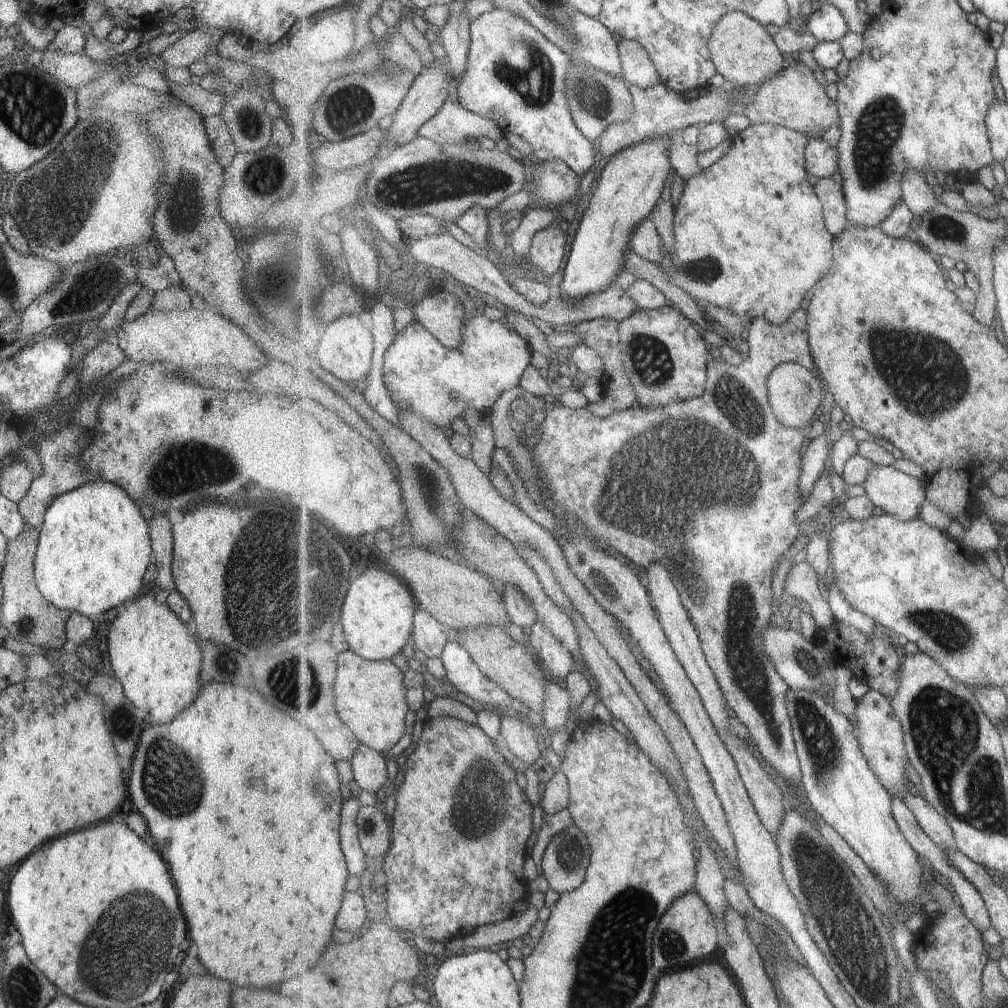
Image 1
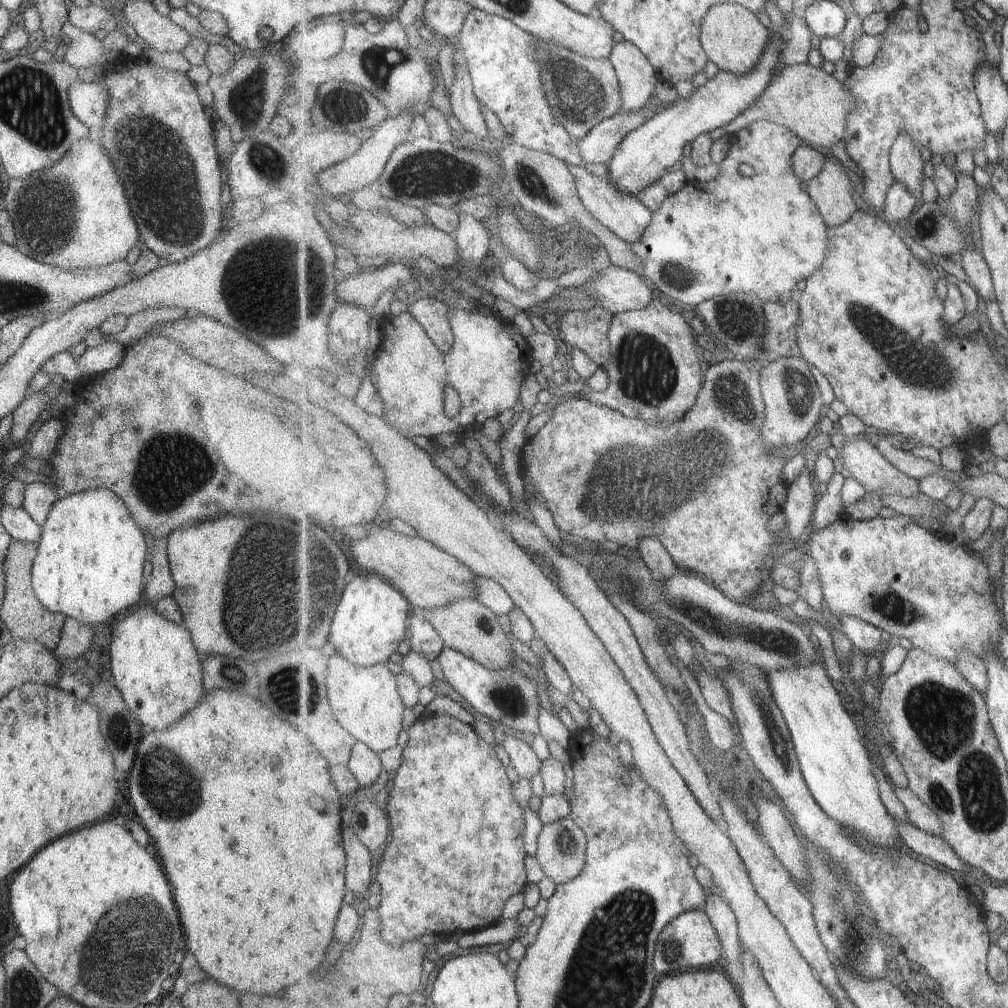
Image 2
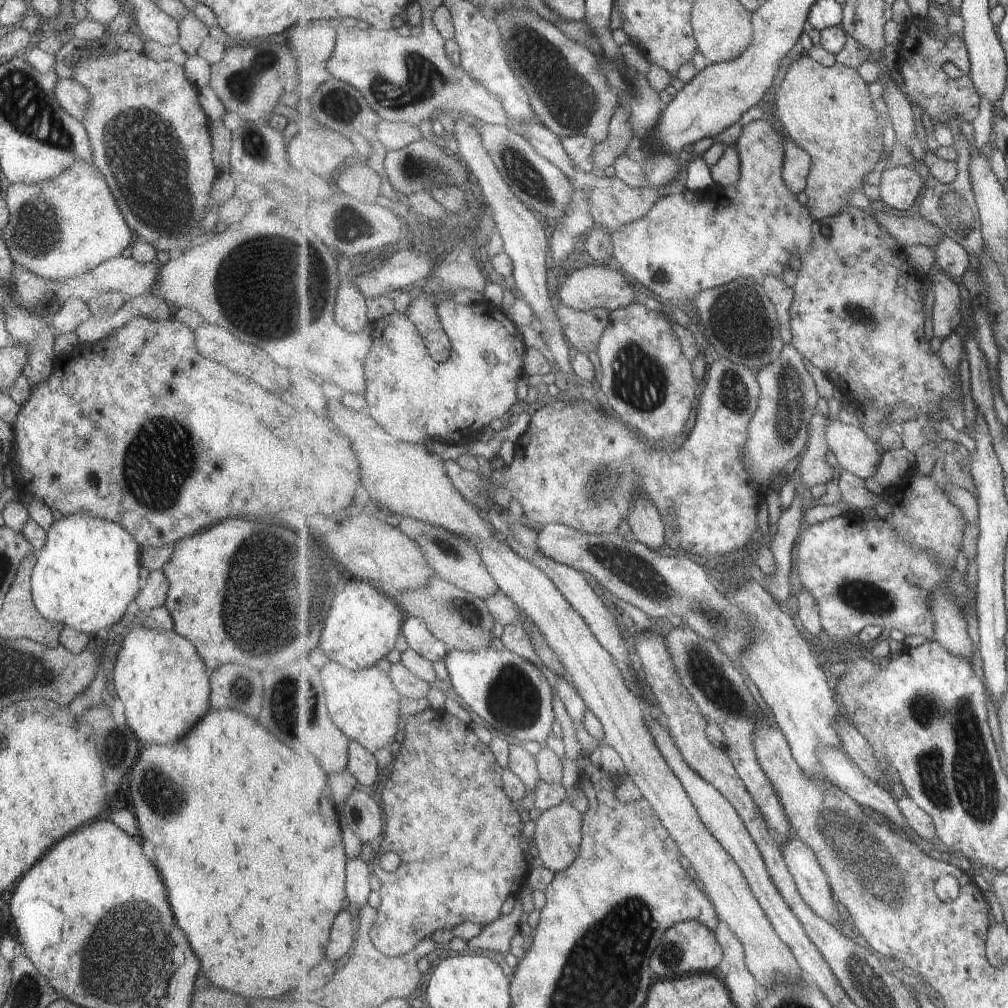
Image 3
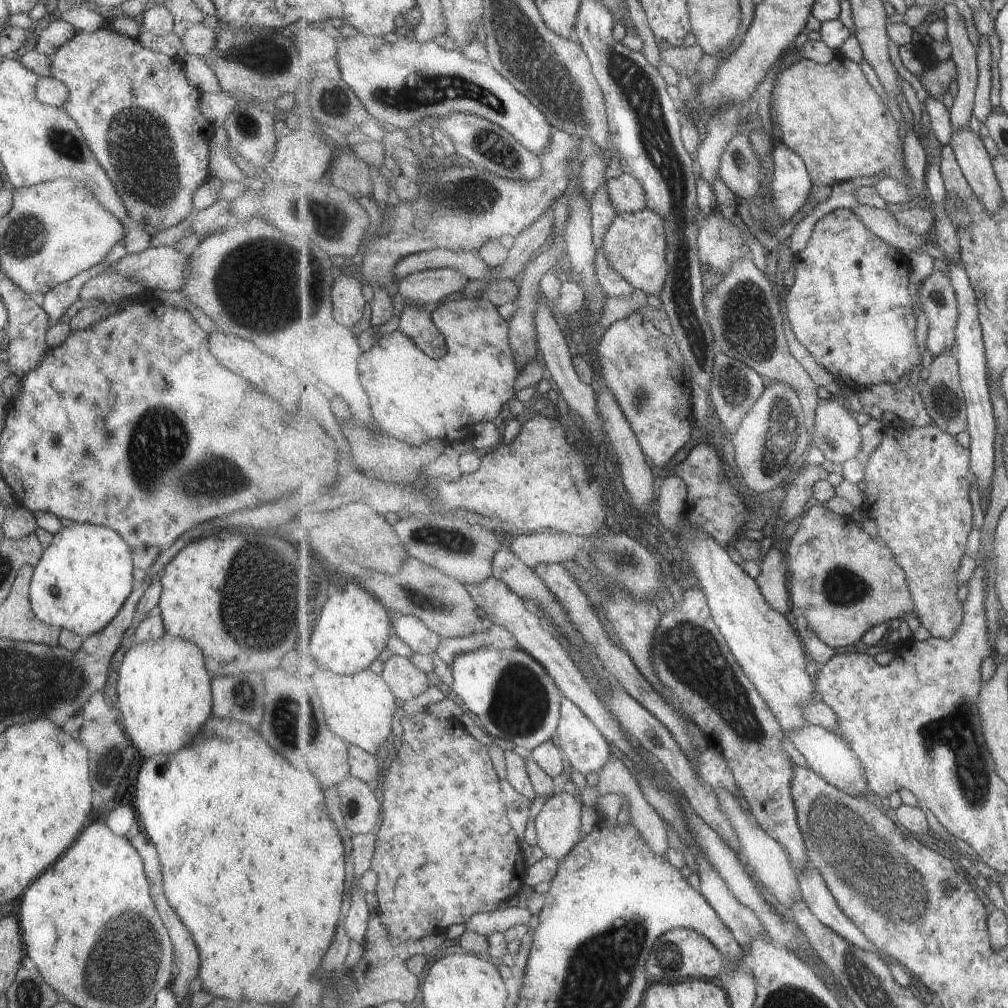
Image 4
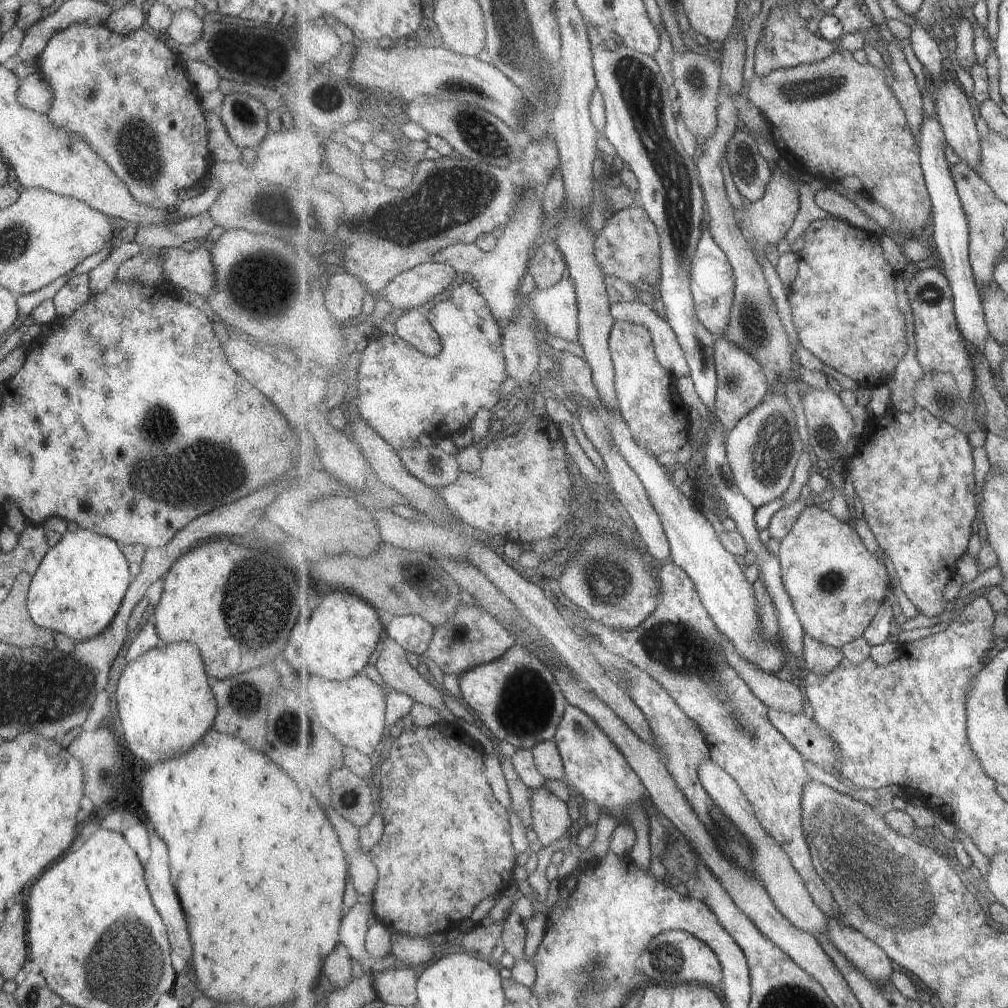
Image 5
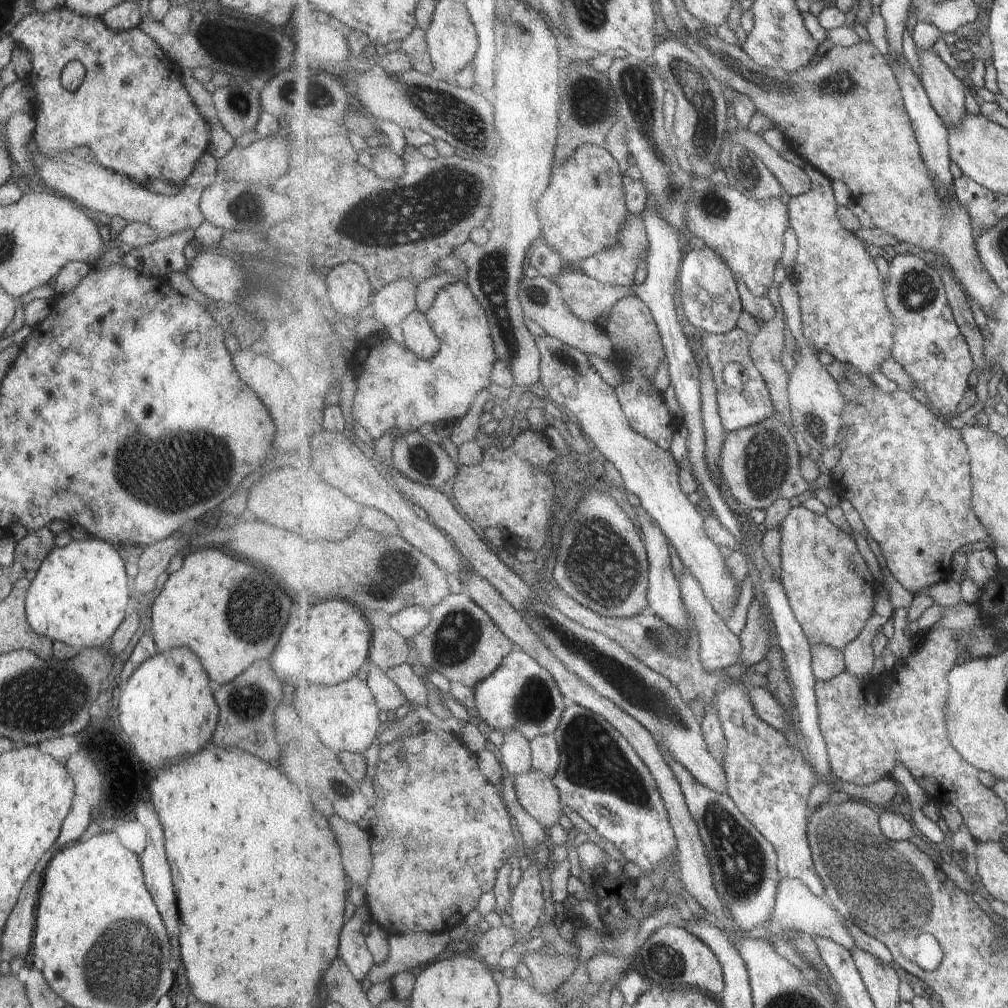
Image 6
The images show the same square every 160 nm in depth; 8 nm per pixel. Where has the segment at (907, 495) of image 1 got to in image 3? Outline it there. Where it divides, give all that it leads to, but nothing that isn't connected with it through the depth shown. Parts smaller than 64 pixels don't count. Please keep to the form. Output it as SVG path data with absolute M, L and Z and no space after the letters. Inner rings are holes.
M831 419L826 427L826 436L830 450L840 462L841 470L851 472L864 481L876 475L883 454L882 457L879 455L877 444L860 426Z

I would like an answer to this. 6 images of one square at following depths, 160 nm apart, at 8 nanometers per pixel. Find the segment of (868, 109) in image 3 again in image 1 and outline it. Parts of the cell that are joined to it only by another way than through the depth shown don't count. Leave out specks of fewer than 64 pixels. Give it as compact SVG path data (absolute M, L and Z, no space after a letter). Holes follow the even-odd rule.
M803 62L785 67L779 75L757 88L756 97L742 114L751 124L773 123L808 136L815 131L827 132L841 122L837 101L831 100L825 87L815 78L813 71ZM820 177L814 187L824 204L826 227L834 237L838 237L848 225L848 206L844 189L837 177Z

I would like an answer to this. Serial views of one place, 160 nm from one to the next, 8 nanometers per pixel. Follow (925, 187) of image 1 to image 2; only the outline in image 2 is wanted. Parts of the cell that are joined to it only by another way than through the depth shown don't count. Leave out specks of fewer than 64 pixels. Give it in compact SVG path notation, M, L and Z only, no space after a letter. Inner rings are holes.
M904 131L895 141L891 154L892 171L896 180L908 188L917 199L923 200L923 156L921 150L915 146L914 140Z

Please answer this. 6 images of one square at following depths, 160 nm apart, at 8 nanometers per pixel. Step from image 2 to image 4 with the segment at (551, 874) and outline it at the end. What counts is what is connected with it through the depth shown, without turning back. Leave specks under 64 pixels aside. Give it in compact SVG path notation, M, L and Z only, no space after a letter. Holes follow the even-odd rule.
M571 793L553 795L535 819L537 845L545 856L565 860L581 838L583 800Z

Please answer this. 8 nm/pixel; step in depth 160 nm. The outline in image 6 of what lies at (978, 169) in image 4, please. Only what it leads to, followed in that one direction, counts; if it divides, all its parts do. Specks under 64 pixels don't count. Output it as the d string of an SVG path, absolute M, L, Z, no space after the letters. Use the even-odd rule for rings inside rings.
M933 49L918 53L922 64L921 80L932 100L933 108L949 129L959 127L968 115L965 108L965 84Z

